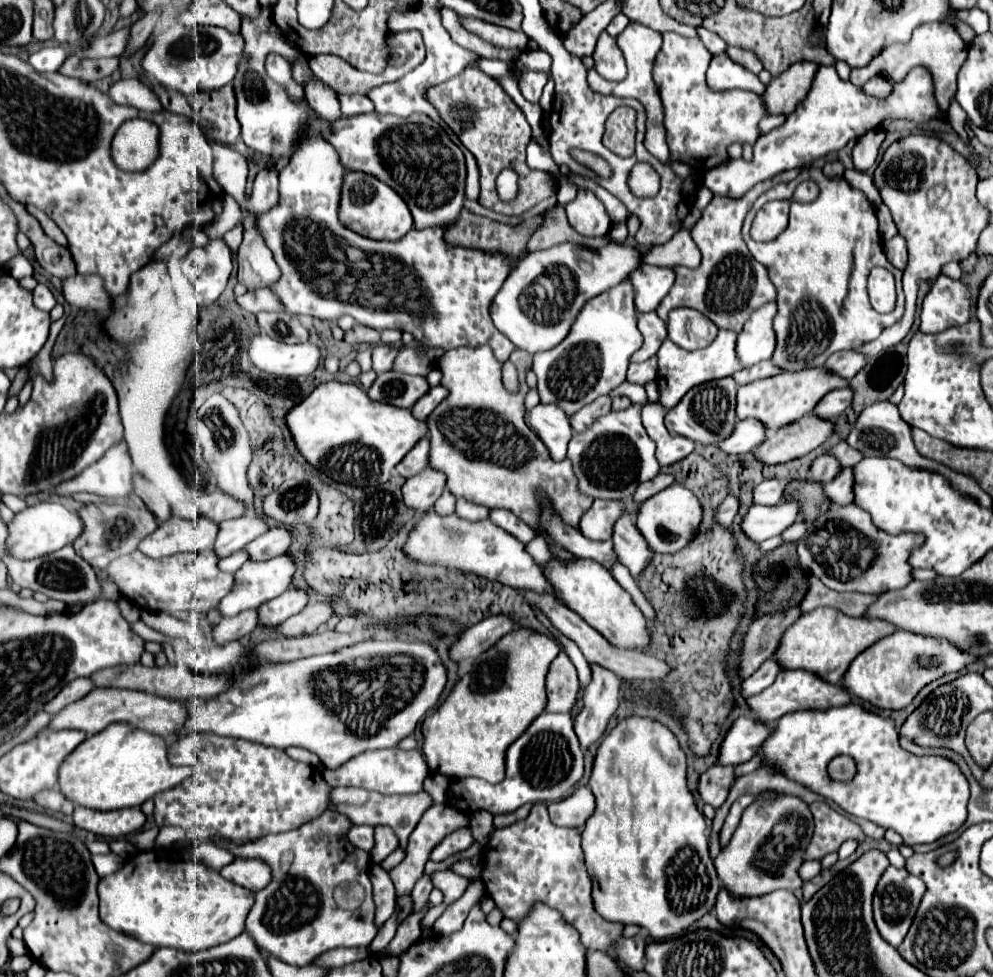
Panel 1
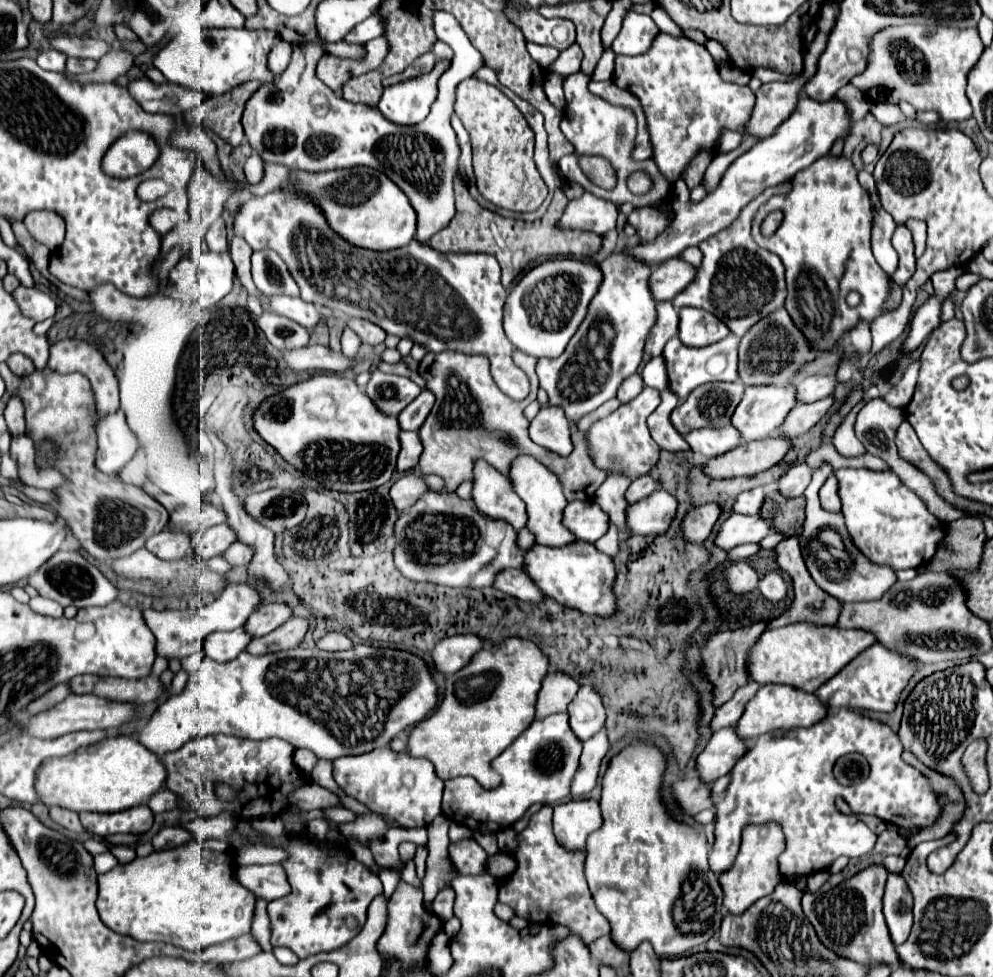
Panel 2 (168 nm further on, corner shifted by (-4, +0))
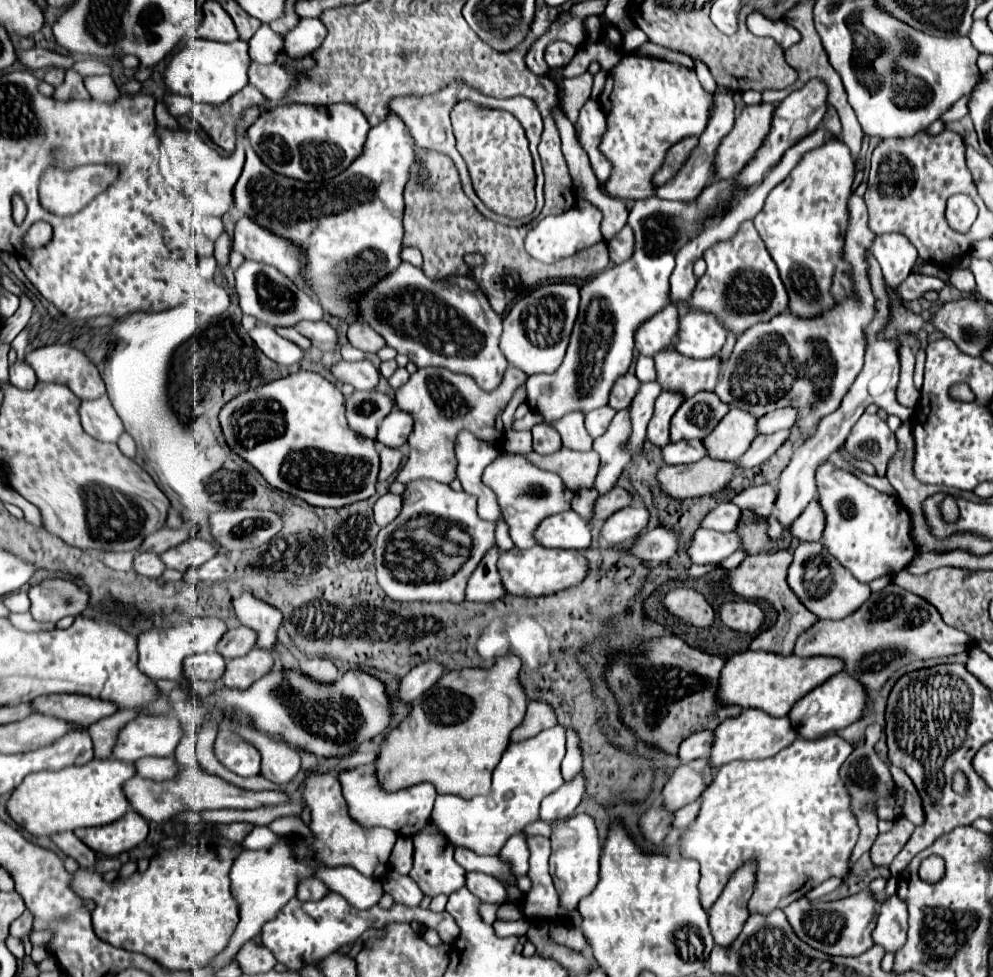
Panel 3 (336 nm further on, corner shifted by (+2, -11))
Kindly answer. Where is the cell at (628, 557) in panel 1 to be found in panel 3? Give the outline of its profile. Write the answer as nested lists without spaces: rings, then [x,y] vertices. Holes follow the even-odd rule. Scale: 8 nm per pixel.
[[[630,408],[616,412],[606,434],[594,440],[594,450],[600,454],[600,472],[596,478],[596,488],[600,494],[616,486],[618,476],[630,462],[626,442],[630,440]]]

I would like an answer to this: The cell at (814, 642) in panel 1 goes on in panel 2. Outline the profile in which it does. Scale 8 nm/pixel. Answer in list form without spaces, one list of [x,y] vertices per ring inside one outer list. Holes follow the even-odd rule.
[[[794,623],[780,629],[768,629],[750,651],[748,673],[760,685],[786,683],[814,693],[874,643],[876,635],[868,635],[868,631],[852,631],[836,625],[816,627],[816,623]]]

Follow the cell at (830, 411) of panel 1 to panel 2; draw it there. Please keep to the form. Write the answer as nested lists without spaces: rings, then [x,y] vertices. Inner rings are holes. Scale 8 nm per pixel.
[[[826,397],[820,399],[816,403],[806,403],[806,405],[798,405],[790,411],[790,415],[786,417],[786,421],[780,427],[780,435],[788,437],[788,439],[796,439],[804,433],[808,433],[834,405],[834,397]]]

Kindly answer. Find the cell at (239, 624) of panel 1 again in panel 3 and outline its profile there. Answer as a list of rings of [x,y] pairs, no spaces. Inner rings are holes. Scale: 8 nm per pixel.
[[[216,652],[196,654],[196,656],[186,658],[184,678],[188,678],[190,682],[196,682],[196,680],[218,682],[220,676],[224,674],[224,668],[226,668],[226,660]]]

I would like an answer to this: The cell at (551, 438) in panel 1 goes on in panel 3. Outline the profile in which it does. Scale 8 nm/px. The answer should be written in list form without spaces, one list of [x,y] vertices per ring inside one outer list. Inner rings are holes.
[[[548,424],[534,426],[532,436],[534,436],[534,450],[538,454],[554,454],[558,448],[562,448],[560,434]]]

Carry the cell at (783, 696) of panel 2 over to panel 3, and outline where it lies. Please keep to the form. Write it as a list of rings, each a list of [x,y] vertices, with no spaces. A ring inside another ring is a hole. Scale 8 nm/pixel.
[[[744,710],[738,718],[728,718],[714,730],[714,744],[708,756],[710,768],[720,768],[734,760],[762,760],[778,754],[782,748],[790,746],[798,738],[794,726],[790,720],[784,718],[772,718],[764,714],[762,710]]]

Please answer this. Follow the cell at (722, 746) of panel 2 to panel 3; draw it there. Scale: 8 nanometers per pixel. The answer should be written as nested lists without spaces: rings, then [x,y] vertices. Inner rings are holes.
[[[706,758],[678,766],[662,788],[662,806],[676,812],[682,806],[698,800],[712,778],[712,768],[708,766]]]

